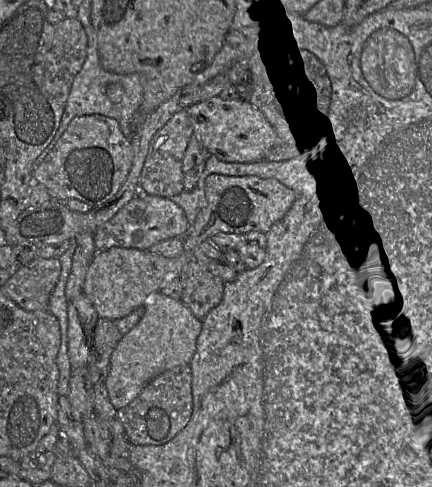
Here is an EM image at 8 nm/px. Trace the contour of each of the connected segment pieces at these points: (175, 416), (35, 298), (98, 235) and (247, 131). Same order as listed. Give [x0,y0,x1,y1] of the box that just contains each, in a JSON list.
[[117,364,192,445],[2,257,60,311],[93,190,189,251],[187,96,277,163]]

